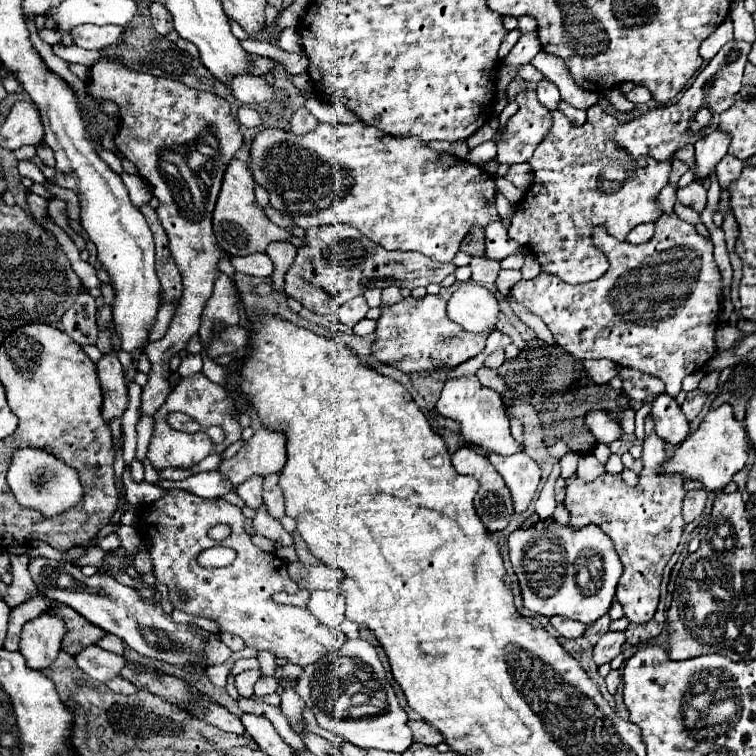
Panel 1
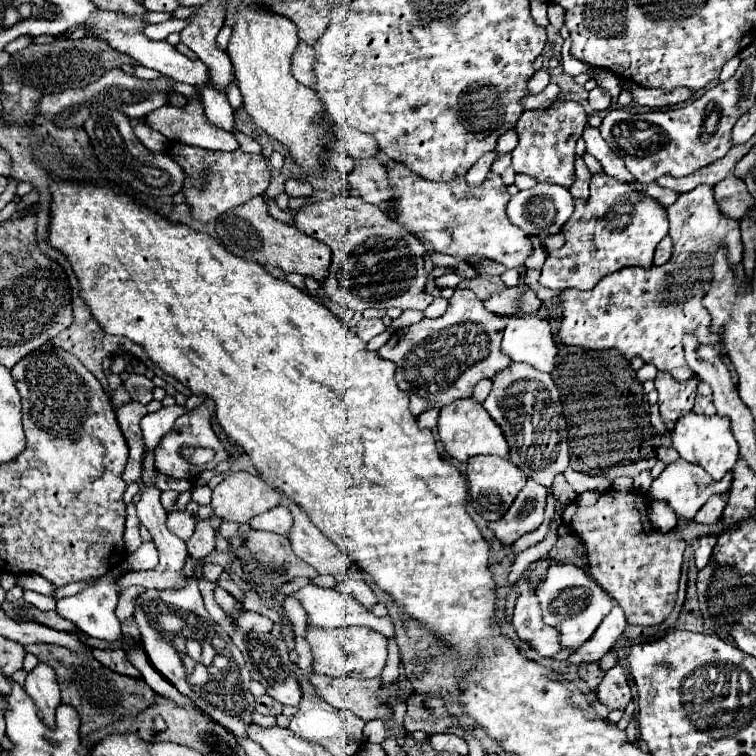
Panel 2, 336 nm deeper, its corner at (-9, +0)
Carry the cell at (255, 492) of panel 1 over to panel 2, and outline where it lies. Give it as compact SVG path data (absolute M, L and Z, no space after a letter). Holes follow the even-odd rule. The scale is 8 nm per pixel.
M278 504L272 510L266 510L264 514L258 514L256 518L252 518L250 526L254 530L270 530L276 534L288 534L292 526L292 514L286 506Z

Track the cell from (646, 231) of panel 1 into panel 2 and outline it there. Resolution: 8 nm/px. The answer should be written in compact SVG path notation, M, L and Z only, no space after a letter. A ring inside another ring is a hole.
M666 236L666 238L658 244L658 248L656 248L656 252L654 252L654 264L660 266L660 264L668 262L670 254L672 254L672 240L670 240L670 236Z

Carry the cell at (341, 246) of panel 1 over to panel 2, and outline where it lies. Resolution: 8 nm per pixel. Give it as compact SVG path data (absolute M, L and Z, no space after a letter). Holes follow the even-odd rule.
M342 194L332 200L304 206L294 226L304 234L324 242L332 250L330 274L320 284L322 292L344 308L362 312L366 308L400 308L400 310L424 310L432 296L424 292L428 274L434 268L432 256L420 252L420 256L402 258L402 238L388 238L388 228L396 228L380 208L364 202L360 196Z

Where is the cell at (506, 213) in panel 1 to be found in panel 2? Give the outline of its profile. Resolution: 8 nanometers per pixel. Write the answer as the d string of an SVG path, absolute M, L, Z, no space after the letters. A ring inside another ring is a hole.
M528 236L528 240L532 242L532 256L528 256L526 268L542 268L544 260L546 260L546 250L538 236Z

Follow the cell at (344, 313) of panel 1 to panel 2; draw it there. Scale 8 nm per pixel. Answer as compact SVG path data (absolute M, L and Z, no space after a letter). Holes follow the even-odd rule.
M362 318L358 324L356 324L356 334L364 340L364 342L370 342L376 334L384 332L386 326L380 318Z

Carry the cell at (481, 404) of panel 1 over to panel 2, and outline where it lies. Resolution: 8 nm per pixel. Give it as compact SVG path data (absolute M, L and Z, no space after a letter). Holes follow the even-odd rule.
M472 396L460 398L440 410L438 434L440 434L440 440L446 448L446 452L460 462L466 462L470 456L476 456L476 454L496 454L496 456L508 458L508 444L506 444L506 438L504 438L500 426L496 426L496 422L492 422L492 418L486 414L482 402L474 400Z

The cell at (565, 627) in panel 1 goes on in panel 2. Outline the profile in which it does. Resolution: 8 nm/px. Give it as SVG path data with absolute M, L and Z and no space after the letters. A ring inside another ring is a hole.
M530 568L522 572L522 576L514 584L514 588L518 590L518 598L516 598L512 622L516 626L518 636L526 640L534 650L538 650L542 656L554 656L562 650L560 634L556 634L552 626L542 622L538 598L532 590L532 582L528 582L526 573L529 571Z

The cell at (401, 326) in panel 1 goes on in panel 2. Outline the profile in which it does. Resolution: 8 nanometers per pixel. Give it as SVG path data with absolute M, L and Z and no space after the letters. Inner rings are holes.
M456 288L454 296L448 300L448 308L440 318L422 318L418 324L396 330L390 340L378 350L380 358L396 362L396 382L400 390L410 394L410 410L420 416L426 408L442 408L458 398L472 394L474 386L482 378L492 378L492 374L510 366L510 358L500 352L500 340L504 332L504 320L498 314L484 310L482 300L472 290Z

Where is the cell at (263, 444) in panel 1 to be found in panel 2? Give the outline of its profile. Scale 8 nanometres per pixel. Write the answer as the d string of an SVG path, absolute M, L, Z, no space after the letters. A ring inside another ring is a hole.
M232 472L212 490L214 514L240 524L280 504L280 500L282 494L276 488L248 472Z

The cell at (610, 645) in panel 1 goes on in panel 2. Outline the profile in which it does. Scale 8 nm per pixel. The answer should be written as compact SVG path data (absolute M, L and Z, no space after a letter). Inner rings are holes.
M616 664L602 678L598 686L598 700L606 704L610 710L614 710L614 708L626 708L630 698L632 698L632 692L626 678L626 670L622 664Z

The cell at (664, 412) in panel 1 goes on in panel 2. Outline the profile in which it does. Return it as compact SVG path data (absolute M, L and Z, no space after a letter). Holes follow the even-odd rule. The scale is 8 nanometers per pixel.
M688 412L676 422L676 428L672 432L672 446L678 450L678 454L686 462L700 464L714 480L720 480L728 470L734 468L738 460L738 444L734 440L728 418L702 416L696 412Z

